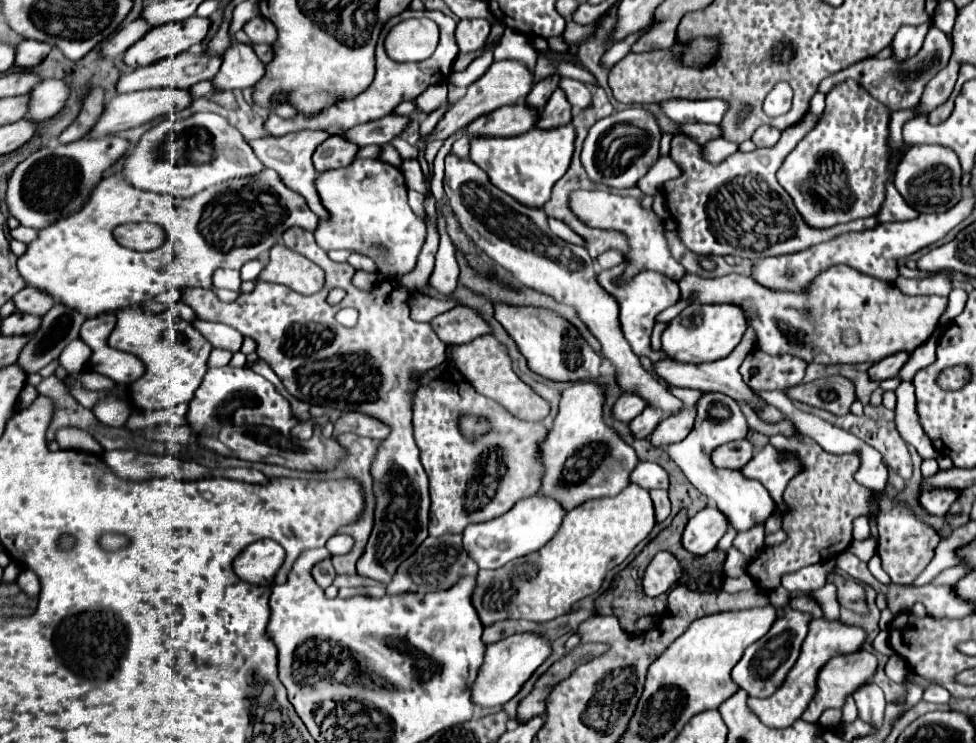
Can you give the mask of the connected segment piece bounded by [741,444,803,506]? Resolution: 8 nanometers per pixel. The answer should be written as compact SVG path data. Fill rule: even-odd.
M767 444L761 452L753 456L753 460L741 470L747 478L759 480L771 494L771 498L783 506L781 494L787 482L803 470L797 454L781 454L777 448Z

